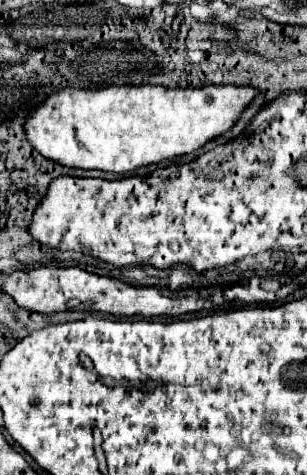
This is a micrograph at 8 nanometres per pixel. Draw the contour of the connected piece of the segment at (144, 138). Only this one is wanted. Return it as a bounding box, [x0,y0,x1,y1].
[24,86,256,174]

